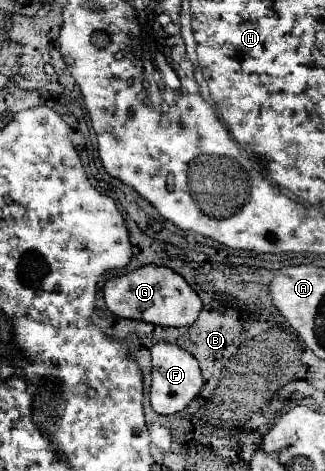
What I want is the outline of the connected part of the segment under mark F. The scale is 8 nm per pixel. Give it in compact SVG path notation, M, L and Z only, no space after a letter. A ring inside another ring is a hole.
M159 341L151 347L151 357L153 357L153 369L151 371L151 407L159 415L171 415L177 411L183 411L197 395L201 395L203 389L203 373L199 369L197 359L185 351L179 345Z

